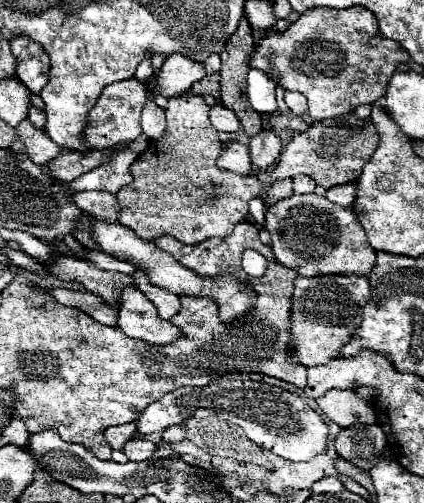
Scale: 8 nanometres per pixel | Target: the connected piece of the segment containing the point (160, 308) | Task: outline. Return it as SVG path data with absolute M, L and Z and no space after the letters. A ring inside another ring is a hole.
M135 272L132 276L135 284L137 284L137 288L157 306L157 312L159 312L159 316L161 316L163 320L169 320L171 316L175 316L175 314L181 310L181 300L179 300L179 296L175 296L175 294L159 288L159 286L149 284L147 278L145 278L145 274L141 274L141 272Z

